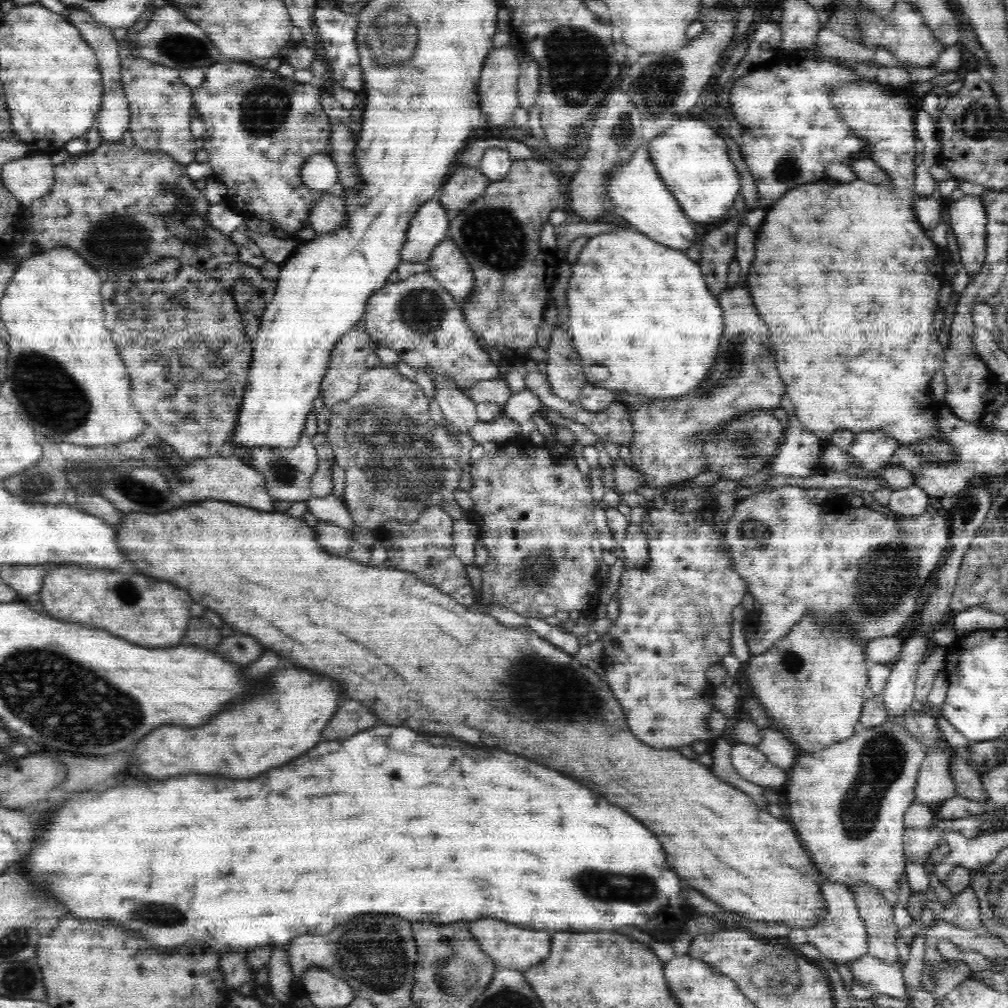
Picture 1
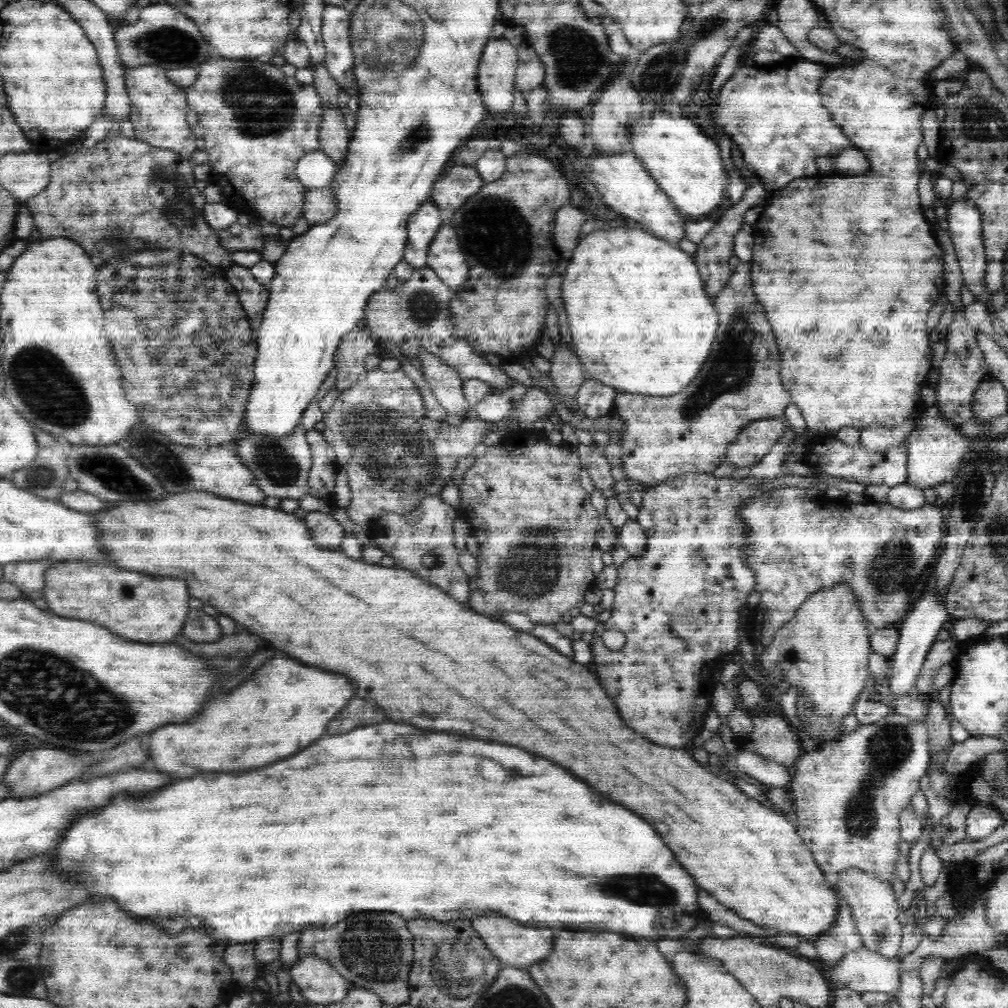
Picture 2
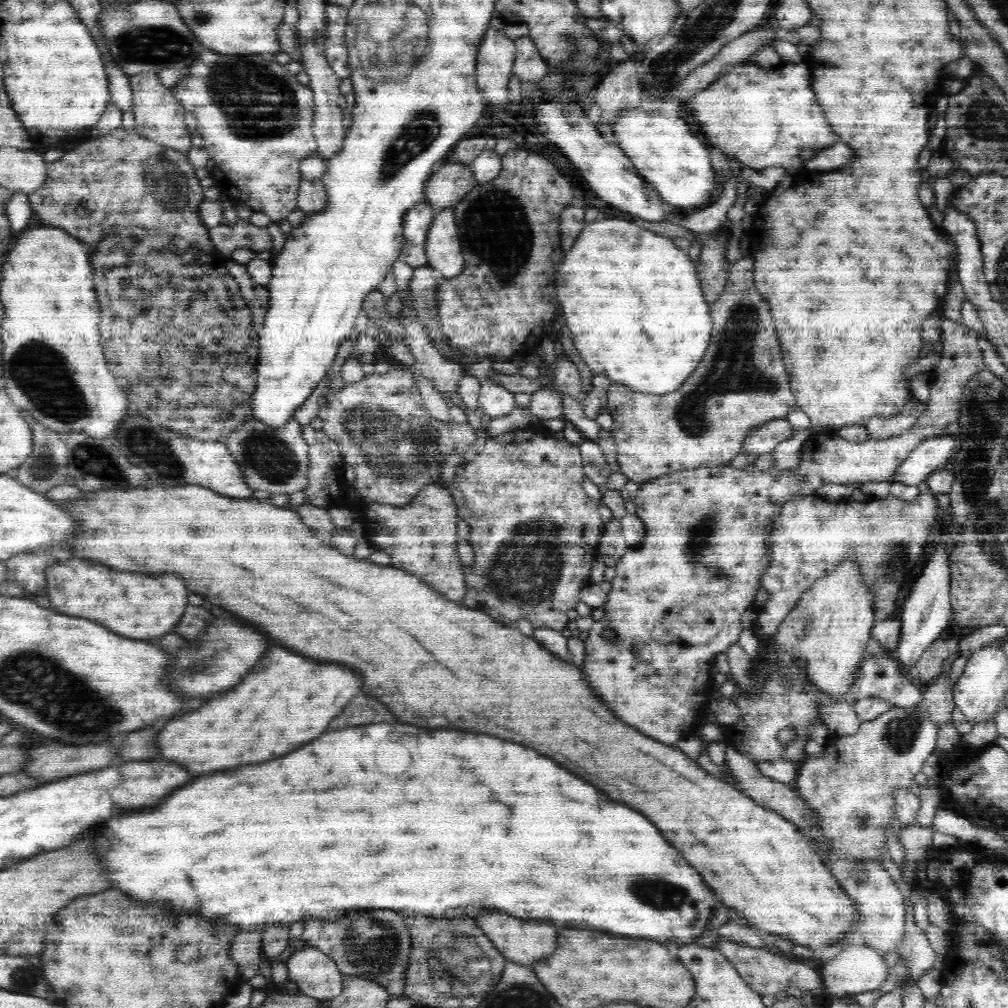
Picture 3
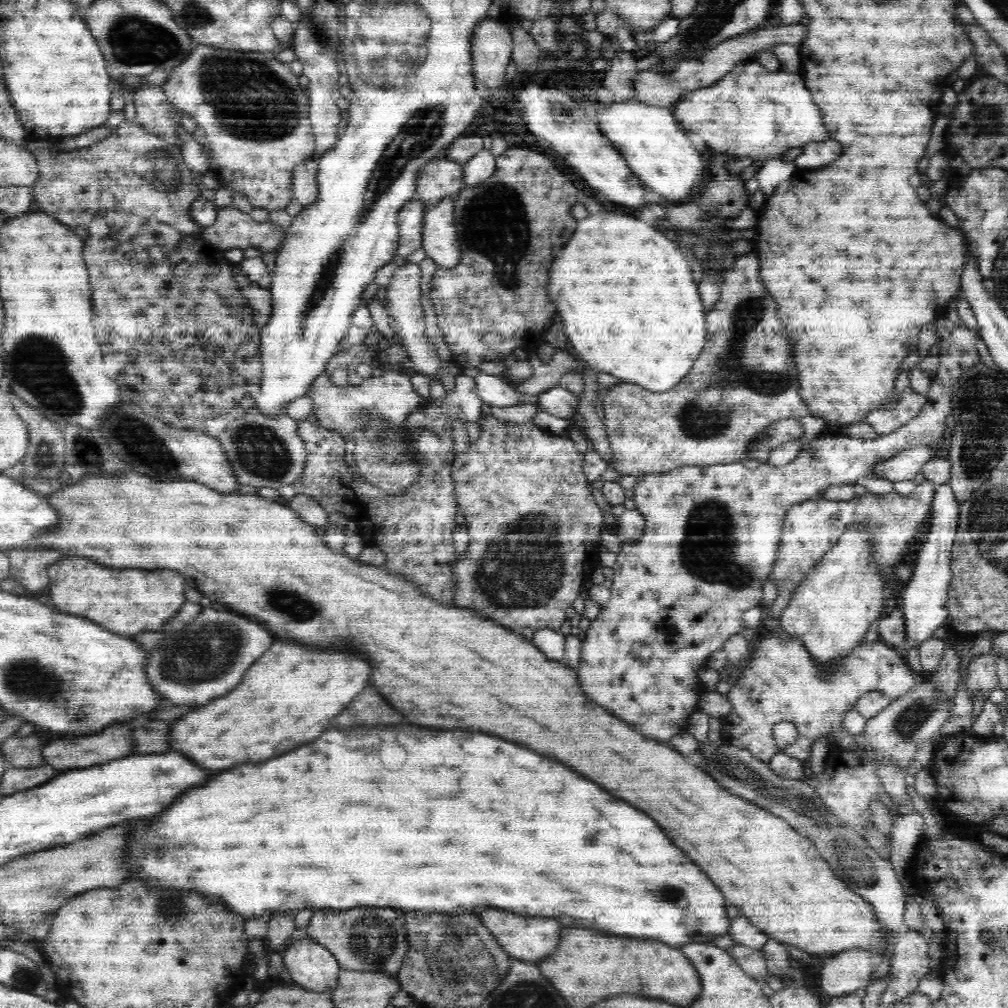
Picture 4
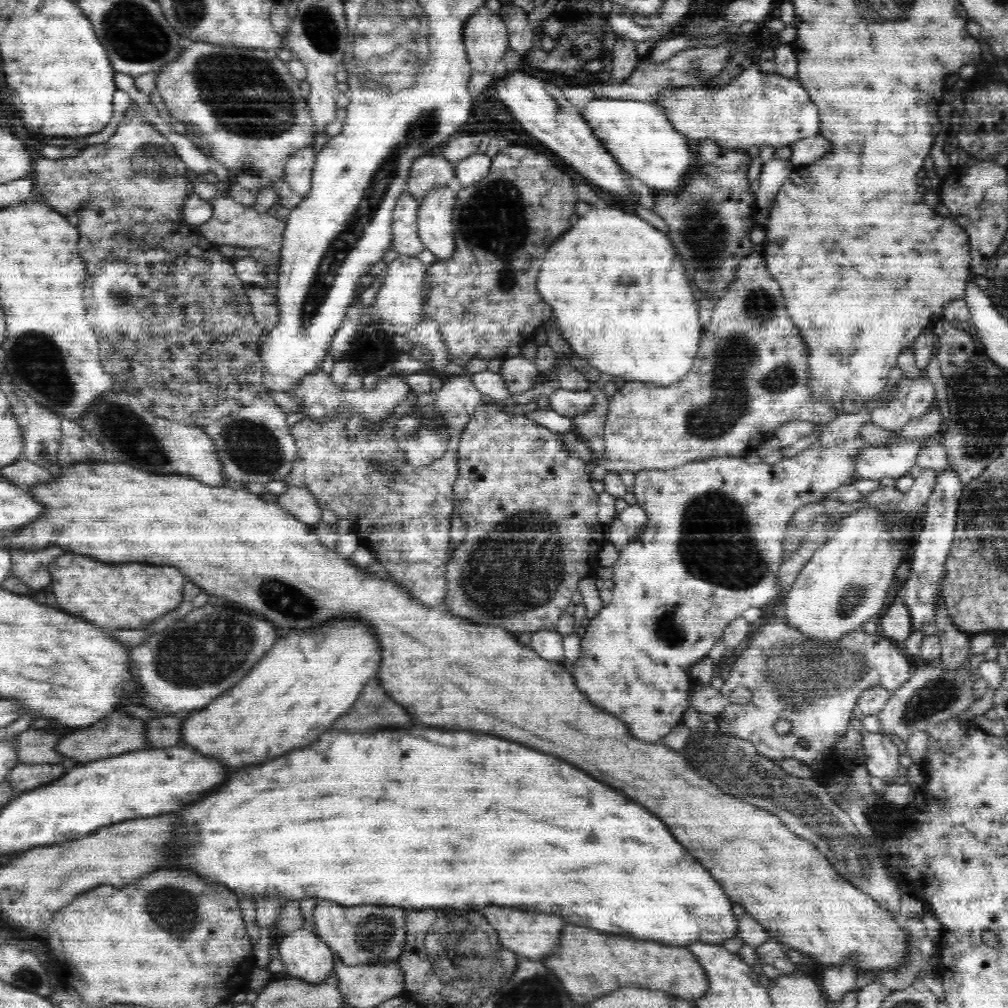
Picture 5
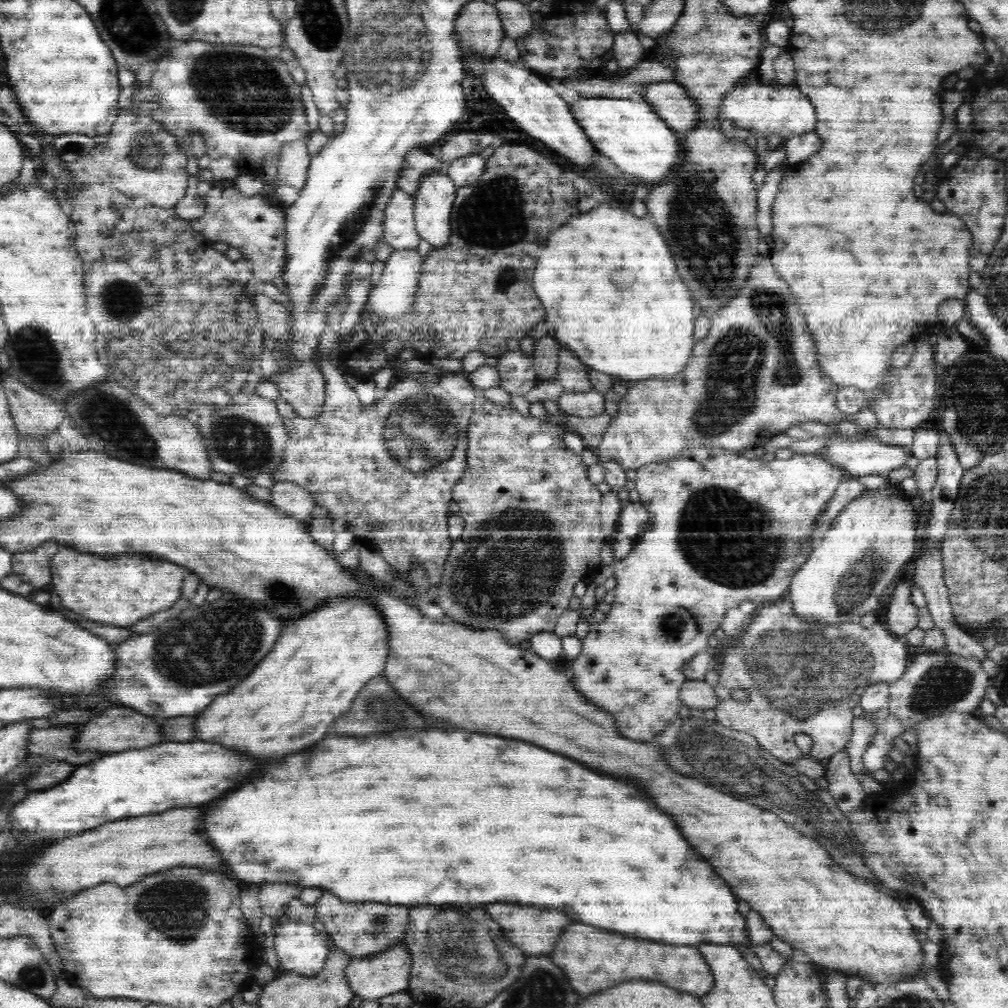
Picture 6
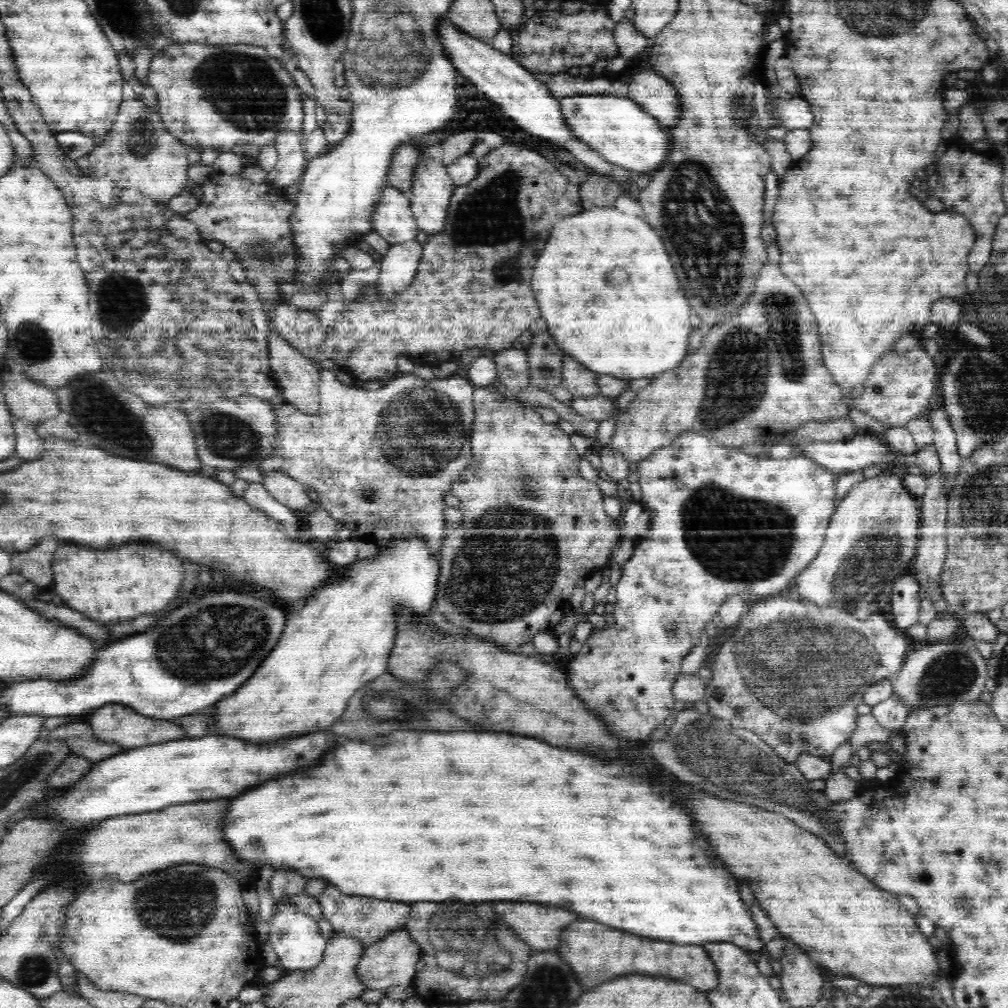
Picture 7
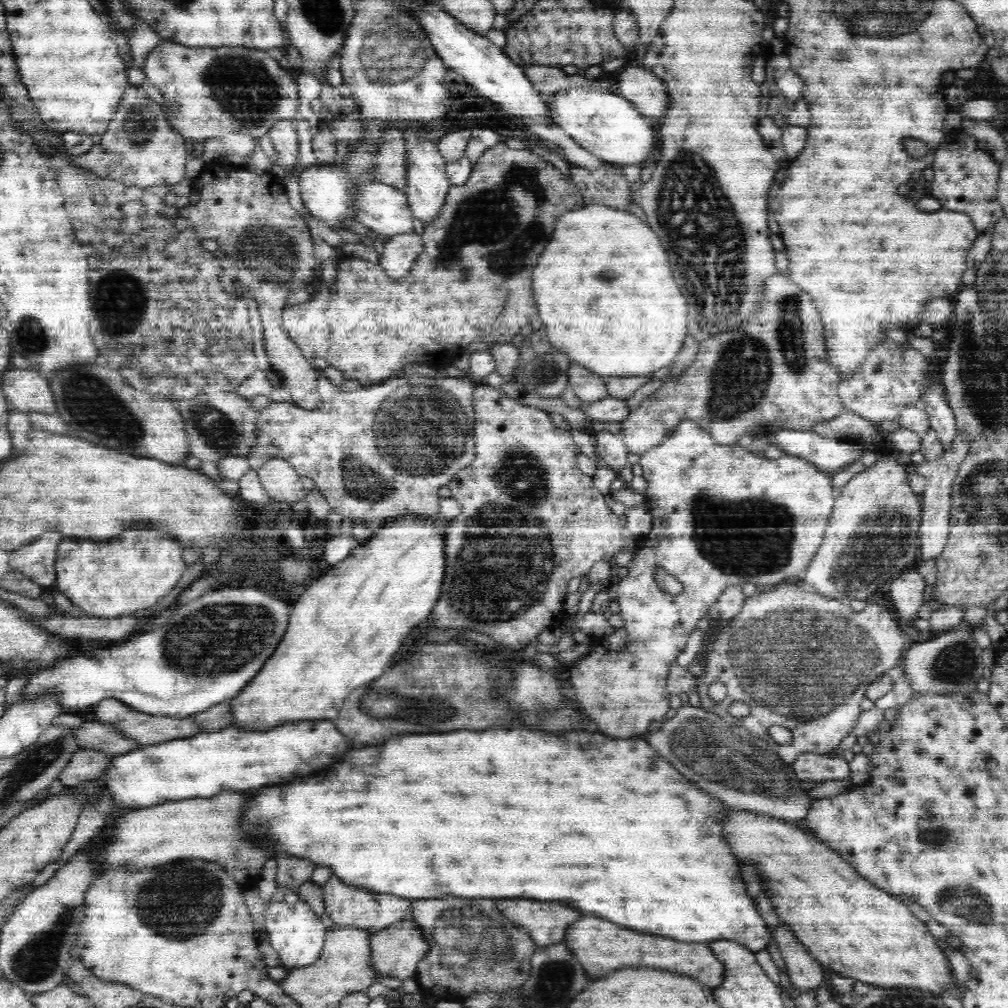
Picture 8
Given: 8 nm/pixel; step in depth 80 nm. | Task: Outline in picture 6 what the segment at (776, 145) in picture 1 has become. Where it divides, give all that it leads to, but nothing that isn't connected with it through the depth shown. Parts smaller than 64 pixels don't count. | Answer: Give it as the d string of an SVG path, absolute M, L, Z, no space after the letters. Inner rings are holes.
M752 75L746 82L736 84L736 88L724 96L723 102L719 108L719 124L726 136L732 136L732 140L746 140L750 136L768 137L772 134L780 134L785 140L796 134L814 132L816 128L816 110L796 85L767 84L757 75ZM658 81L646 85L641 92L642 100L650 103L658 115L675 132L688 132L696 126L696 103L687 92L674 81Z

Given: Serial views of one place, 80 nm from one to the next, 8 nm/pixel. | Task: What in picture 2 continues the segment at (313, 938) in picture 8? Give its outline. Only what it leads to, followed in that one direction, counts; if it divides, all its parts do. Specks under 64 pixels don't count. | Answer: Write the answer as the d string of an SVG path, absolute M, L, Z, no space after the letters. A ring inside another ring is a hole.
M302 956L289 971L294 984L300 987L303 998L314 1005L332 1005L344 1000L350 986L323 957Z

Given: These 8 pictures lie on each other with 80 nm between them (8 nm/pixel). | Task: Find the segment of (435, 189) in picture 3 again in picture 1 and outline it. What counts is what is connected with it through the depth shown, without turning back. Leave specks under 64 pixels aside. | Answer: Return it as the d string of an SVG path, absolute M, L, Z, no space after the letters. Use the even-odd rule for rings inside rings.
M462 166L447 178L435 195L446 210L462 210L484 194L492 181L479 169Z

